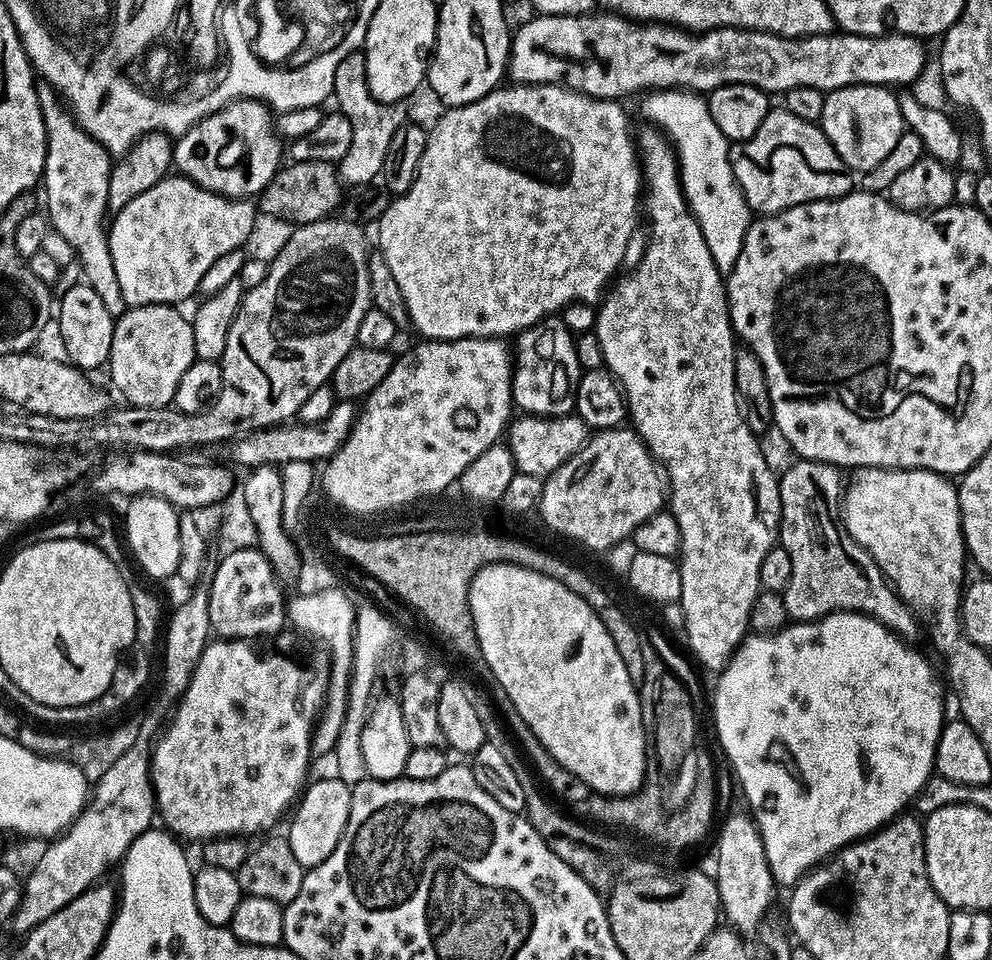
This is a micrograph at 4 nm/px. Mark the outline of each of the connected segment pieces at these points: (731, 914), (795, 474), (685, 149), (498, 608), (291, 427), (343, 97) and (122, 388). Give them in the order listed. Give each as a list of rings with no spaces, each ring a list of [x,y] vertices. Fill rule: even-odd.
[[[736,812],[724,820],[716,836],[716,872],[714,879],[720,895],[720,906],[725,921],[741,934],[755,933],[764,923],[772,908],[778,885],[766,862],[760,831],[751,815]],[[744,815],[744,816],[743,816]],[[768,912],[768,913],[767,913]],[[729,920],[729,921],[728,921]]]
[[[803,458],[797,459],[795,461],[797,464],[792,464],[783,473],[779,473],[778,479],[780,482],[780,535],[778,537],[779,547],[786,550],[786,554],[790,554],[790,582],[782,593],[784,601],[786,602],[786,610],[788,611],[789,617],[793,621],[799,622],[801,620],[817,620],[819,616],[825,616],[831,612],[861,612],[866,614],[870,618],[874,618],[878,622],[882,622],[887,626],[892,632],[895,632],[897,636],[901,638],[912,638],[916,632],[916,623],[918,623],[917,617],[914,615],[911,608],[904,603],[903,600],[897,596],[895,590],[892,589],[892,585],[884,579],[883,574],[880,573],[880,568],[873,562],[869,560],[868,552],[862,546],[858,546],[854,543],[846,543],[845,533],[842,531],[842,520],[838,515],[838,500],[831,496],[828,492],[839,493],[842,488],[842,480],[840,484],[840,476],[842,476],[841,469],[837,468],[834,464],[823,464],[817,460],[806,460]]]
[[[665,88],[649,91],[644,98],[640,108],[648,119],[645,121],[659,128],[676,149],[680,184],[684,187],[688,209],[702,230],[702,238],[706,238],[706,246],[710,246],[714,266],[718,266],[721,274],[732,272],[734,262],[738,262],[738,254],[742,254],[742,242],[754,213],[732,173],[728,157],[730,144],[716,144],[718,126],[714,126],[714,118],[710,118],[708,101],[703,95],[679,88]]]
[[[485,564],[478,569],[468,585],[468,609],[472,615],[472,629],[480,643],[480,655],[483,656],[490,670],[493,671],[495,683],[500,684],[510,696],[510,702],[522,714],[526,726],[546,746],[546,750],[553,756],[562,768],[570,770],[572,776],[577,776],[593,793],[600,793],[604,796],[629,796],[639,791],[644,782],[644,773],[650,768],[650,742],[646,737],[644,719],[640,709],[640,693],[637,685],[626,674],[626,662],[622,662],[622,654],[618,654],[618,646],[614,646],[614,638],[606,634],[606,626],[594,614],[594,610],[578,594],[574,594],[572,588],[562,586],[554,578],[550,578],[541,572],[535,572],[529,568],[523,568],[520,564]]]
[[[337,402],[334,410],[317,424],[303,422],[285,422],[273,424],[270,428],[260,428],[257,432],[246,432],[231,445],[232,456],[240,464],[245,464],[245,469],[259,468],[262,464],[281,466],[297,460],[311,462],[327,461],[342,445],[352,426],[356,423],[358,408],[352,402]]]
[[[363,51],[347,54],[346,58],[338,65],[338,70],[334,74],[334,86],[332,96],[336,100],[335,107],[350,122],[350,130],[354,130],[354,135],[350,137],[350,150],[338,161],[338,171],[341,181],[345,185],[356,184],[352,186],[368,186],[373,183],[372,180],[381,175],[384,171],[386,162],[386,150],[390,150],[390,141],[394,138],[394,130],[398,130],[409,119],[409,105],[404,102],[394,104],[383,104],[381,100],[376,100],[374,94],[370,94],[370,86],[366,78],[366,58]]]
[[[133,304],[125,307],[121,316],[115,317],[114,338],[110,342],[106,372],[112,375],[113,386],[128,399],[125,401],[133,408],[167,409],[176,399],[182,374],[186,374],[186,370],[190,370],[197,359],[191,319],[183,316],[180,310],[171,304]]]

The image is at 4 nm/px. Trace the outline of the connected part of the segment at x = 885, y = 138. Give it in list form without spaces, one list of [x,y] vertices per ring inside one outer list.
[[[851,84],[849,88],[836,88],[827,93],[818,127],[824,131],[845,166],[856,174],[878,166],[906,131],[896,92],[878,84]]]

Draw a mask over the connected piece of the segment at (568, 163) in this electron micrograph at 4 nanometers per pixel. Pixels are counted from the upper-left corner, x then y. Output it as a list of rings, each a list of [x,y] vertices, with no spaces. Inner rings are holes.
[[[513,83],[512,88],[504,87],[497,86],[480,100],[445,111],[438,124],[429,131],[414,186],[410,186],[403,196],[395,197],[378,221],[378,251],[388,261],[390,271],[402,289],[402,298],[406,298],[411,327],[416,327],[421,337],[430,340],[461,340],[467,336],[508,338],[540,320],[555,317],[576,300],[595,305],[613,283],[616,267],[623,262],[628,243],[636,232],[636,219],[642,216],[642,169],[638,144],[634,139],[634,128],[632,132],[628,125],[623,103],[596,100],[558,84]]]

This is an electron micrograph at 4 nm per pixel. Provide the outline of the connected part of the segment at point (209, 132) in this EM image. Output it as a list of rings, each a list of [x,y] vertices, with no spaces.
[[[255,99],[232,100],[214,114],[202,117],[190,129],[179,133],[172,149],[172,163],[179,175],[188,177],[211,192],[228,196],[231,200],[259,197],[266,185],[276,177],[286,156],[286,148],[276,128],[273,109]]]

